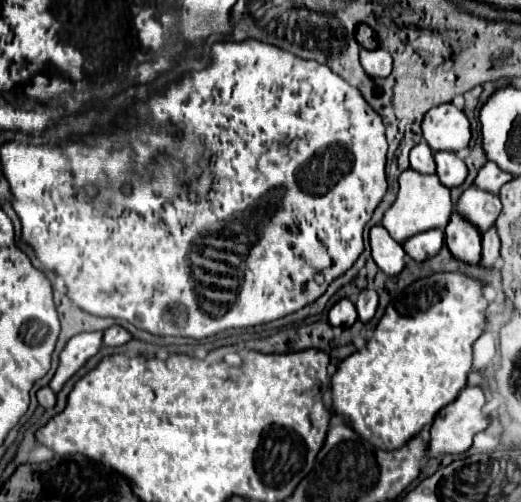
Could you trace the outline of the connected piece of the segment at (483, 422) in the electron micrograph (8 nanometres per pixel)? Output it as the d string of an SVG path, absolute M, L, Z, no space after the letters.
M467 386L461 390L459 398L455 402L451 402L449 406L445 406L431 428L431 440L429 440L429 452L443 452L443 454L463 454L471 448L473 444L473 436L481 430L485 430L491 422L489 414L483 412L485 406L485 394L479 386Z

